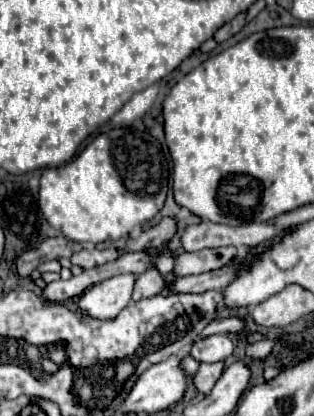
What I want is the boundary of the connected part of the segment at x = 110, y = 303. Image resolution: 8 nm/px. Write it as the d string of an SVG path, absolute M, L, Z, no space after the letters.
M115 275L93 287L79 297L79 309L85 309L91 317L113 319L131 301L135 275Z

